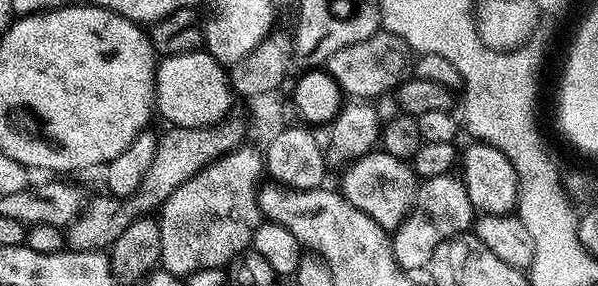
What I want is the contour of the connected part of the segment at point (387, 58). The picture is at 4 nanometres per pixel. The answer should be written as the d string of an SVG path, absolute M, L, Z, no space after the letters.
M380 32L361 40L361 44L349 44L341 52L333 52L325 64L327 73L337 80L344 95L355 100L374 100L382 94L390 94L409 74L413 62L412 51L395 34Z

